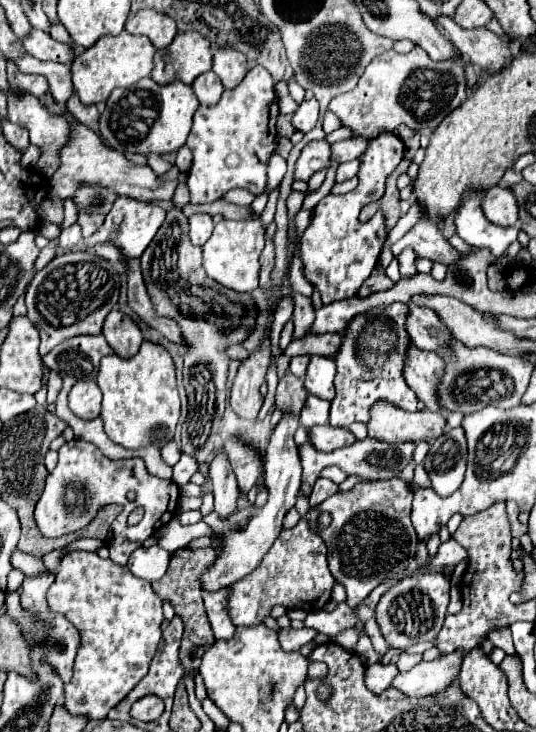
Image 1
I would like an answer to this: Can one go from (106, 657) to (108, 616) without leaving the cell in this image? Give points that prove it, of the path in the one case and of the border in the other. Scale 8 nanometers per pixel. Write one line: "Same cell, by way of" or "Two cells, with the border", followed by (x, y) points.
Same cell, by way of (102, 623)

